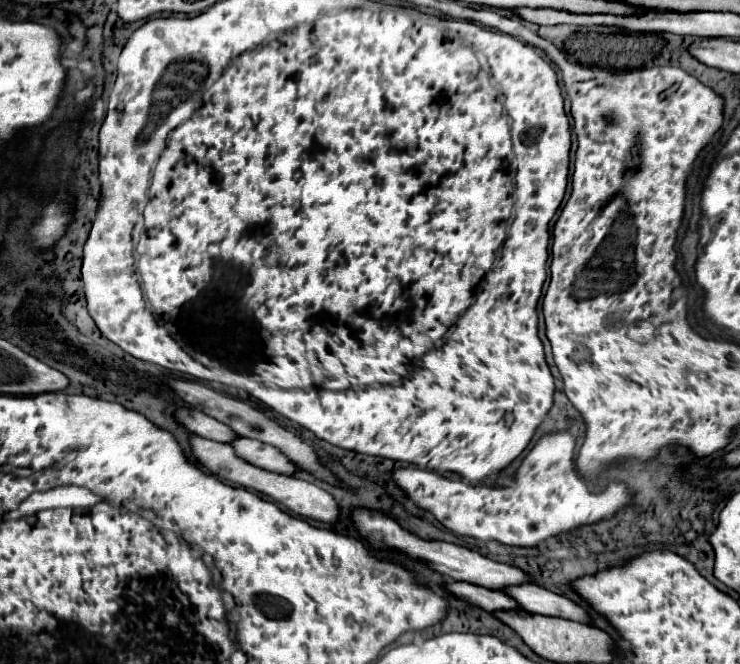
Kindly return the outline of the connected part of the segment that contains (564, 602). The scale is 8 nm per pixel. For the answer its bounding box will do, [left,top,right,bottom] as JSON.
[501,583,589,623]

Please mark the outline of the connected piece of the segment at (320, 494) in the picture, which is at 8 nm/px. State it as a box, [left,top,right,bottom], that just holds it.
[189,435,339,523]

